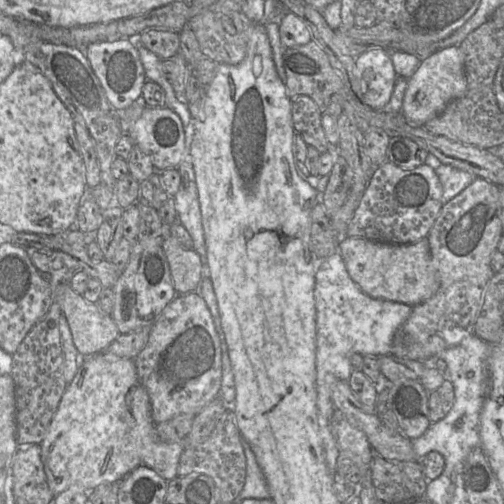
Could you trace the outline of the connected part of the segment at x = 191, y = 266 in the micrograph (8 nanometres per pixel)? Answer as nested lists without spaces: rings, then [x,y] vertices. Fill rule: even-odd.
[[[167,228],[160,242],[169,264],[175,291],[178,295],[195,292],[203,278],[199,254],[195,250],[183,249],[168,234]]]

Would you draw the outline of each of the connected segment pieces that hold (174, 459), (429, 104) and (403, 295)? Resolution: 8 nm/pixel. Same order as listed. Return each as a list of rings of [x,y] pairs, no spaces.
[[[97,354],[83,357],[73,381],[67,385],[48,432],[40,444],[41,460],[48,486],[56,497],[70,487],[91,492],[103,484],[121,482],[140,465],[153,469],[166,481],[178,476],[183,441],[162,442],[151,416],[151,403],[146,389],[139,381],[134,359]]]
[[[458,46],[439,50],[426,58],[407,81],[402,114],[408,123],[423,126],[439,116],[453,100],[462,97],[467,91],[464,57]]]
[[[348,236],[339,238],[338,251],[351,279],[372,298],[416,306],[432,297],[439,288],[426,237],[412,244],[389,244]]]

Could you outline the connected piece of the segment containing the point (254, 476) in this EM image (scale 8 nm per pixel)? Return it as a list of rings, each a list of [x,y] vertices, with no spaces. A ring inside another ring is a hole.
[[[240,433],[240,442],[246,458],[246,477],[242,491],[233,501],[240,503],[244,499],[267,499],[270,497],[268,485],[264,474],[256,462],[255,455],[250,445]]]

